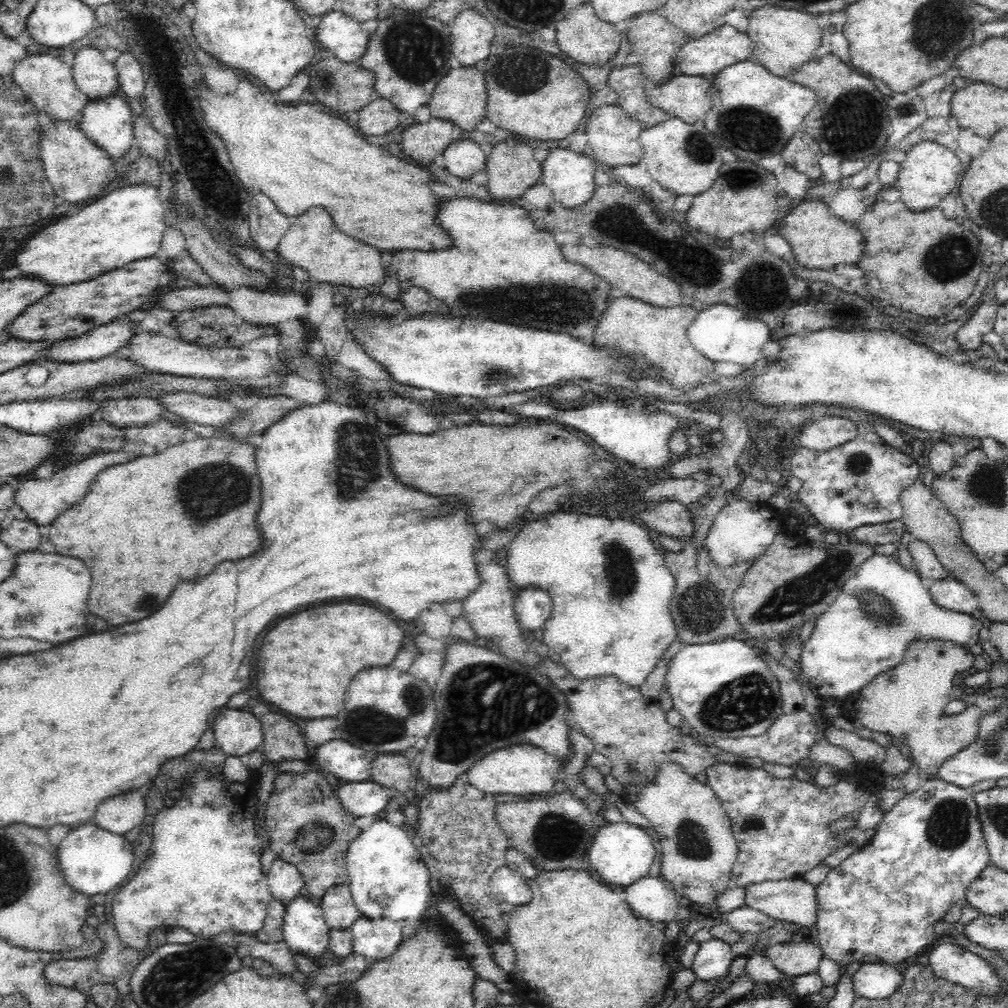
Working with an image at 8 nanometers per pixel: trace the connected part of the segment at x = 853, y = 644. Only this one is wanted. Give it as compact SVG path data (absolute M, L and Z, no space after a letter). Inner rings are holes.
M872 554L844 582L840 594L826 612L815 618L810 638L801 647L798 665L818 700L842 699L847 693L858 692L874 676L900 664L905 649L918 639L952 641L965 649L981 642L978 638L984 626L981 620L934 604L929 590L922 585L918 570L914 566L904 567L898 561L897 554ZM860 592L884 592L890 608L896 612L896 620L870 624L874 620L870 620L872 616L864 616L858 600Z

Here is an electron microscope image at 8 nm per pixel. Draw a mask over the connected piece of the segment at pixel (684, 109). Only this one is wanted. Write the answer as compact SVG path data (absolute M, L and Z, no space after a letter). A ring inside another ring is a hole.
M671 76L668 81L657 86L649 86L646 91L646 98L655 107L667 112L671 117L681 118L688 124L703 121L708 111L712 108L710 96L711 79L703 76Z

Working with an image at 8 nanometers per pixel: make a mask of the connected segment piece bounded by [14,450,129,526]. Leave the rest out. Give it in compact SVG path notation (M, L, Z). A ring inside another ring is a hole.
M122 450L107 451L104 454L94 455L92 458L60 470L48 480L37 478L26 480L16 485L14 504L17 504L24 511L28 520L35 521L37 525L50 525L60 514L72 508L86 496L88 486L90 486L90 482L94 480L96 474L102 472L105 468L128 461L128 457L122 453Z

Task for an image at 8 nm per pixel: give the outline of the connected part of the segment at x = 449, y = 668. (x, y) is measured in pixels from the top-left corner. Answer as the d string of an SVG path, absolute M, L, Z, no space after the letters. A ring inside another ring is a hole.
M472 643L450 644L446 650L446 662L441 677L437 680L437 687L433 691L433 699L437 718L428 736L428 744L422 750L424 758L422 764L418 764L417 770L419 778L426 782L426 792L451 788L453 781L466 774L475 762L500 748L530 744L554 755L558 761L568 757L572 749L572 744L569 743L571 711L566 695L554 686L547 676L542 675L537 667L510 660L502 653L497 654L486 647L472 646ZM530 684L538 688L536 714L544 714L542 718L536 718L534 712L528 718L524 714L528 700L522 700L522 692Z

